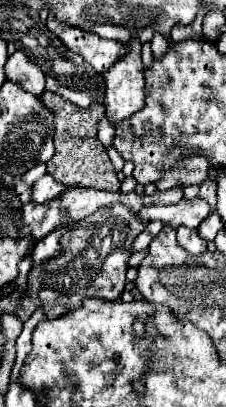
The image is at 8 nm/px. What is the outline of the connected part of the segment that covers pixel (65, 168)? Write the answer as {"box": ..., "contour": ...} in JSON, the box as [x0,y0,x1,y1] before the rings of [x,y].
{"box":[41,91,121,191],"contour":[[[43,91],[41,95],[43,105],[53,113],[53,145],[55,145],[55,155],[47,161],[47,173],[57,181],[67,187],[91,187],[91,189],[101,189],[101,191],[119,191],[121,181],[117,179],[117,173],[113,169],[113,163],[97,139],[97,123],[105,117],[105,107],[101,103],[93,103],[87,109],[79,109],[77,105],[65,101],[61,95]]]}

